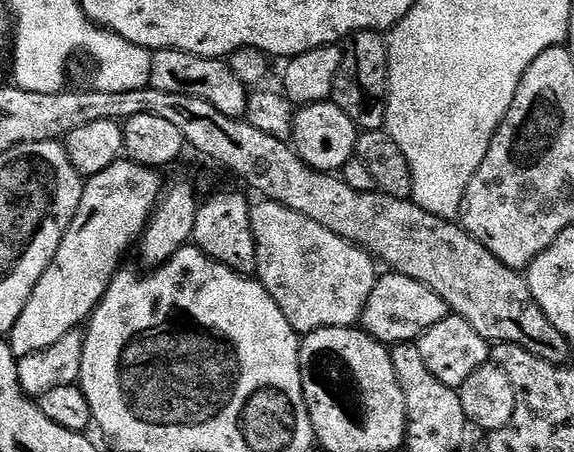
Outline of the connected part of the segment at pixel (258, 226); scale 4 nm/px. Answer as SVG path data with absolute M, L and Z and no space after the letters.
M265 198L257 202L250 206L258 259L256 278L268 290L268 294L272 294L276 306L284 310L284 318L288 318L290 325L299 334L314 332L318 328L355 327L362 319L368 294L372 294L372 286L379 278L379 273L374 272L376 264L370 253L365 248L332 234L332 230L324 230L320 222L312 222L312 218L304 218L304 214L296 214L296 210L288 210Z

